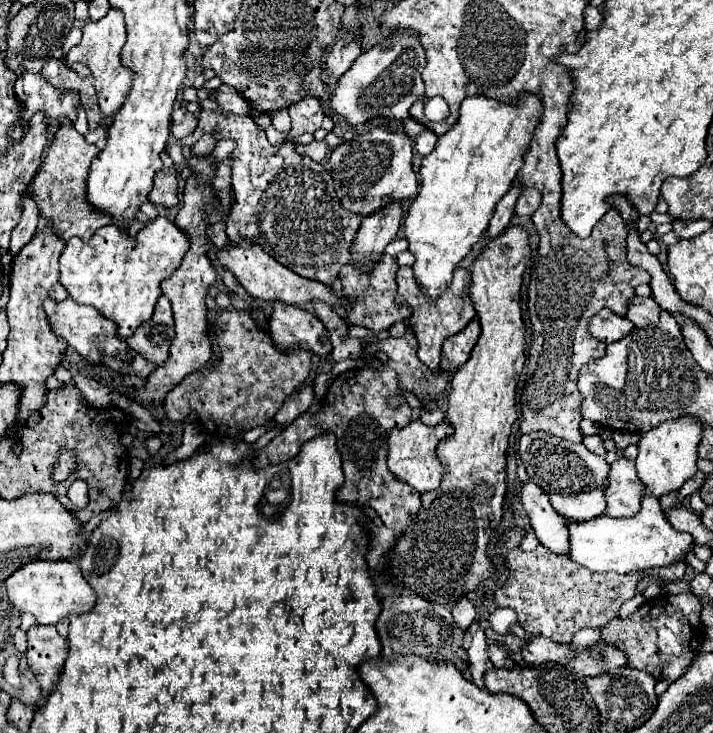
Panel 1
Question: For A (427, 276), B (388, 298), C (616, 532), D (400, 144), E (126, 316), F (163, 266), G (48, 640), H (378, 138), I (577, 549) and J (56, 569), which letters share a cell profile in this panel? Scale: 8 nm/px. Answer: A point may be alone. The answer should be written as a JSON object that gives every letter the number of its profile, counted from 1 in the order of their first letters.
{"A":1,"B":2,"C":3,"D":4,"E":5,"F":5,"G":6,"H":4,"I":3,"J":7}

